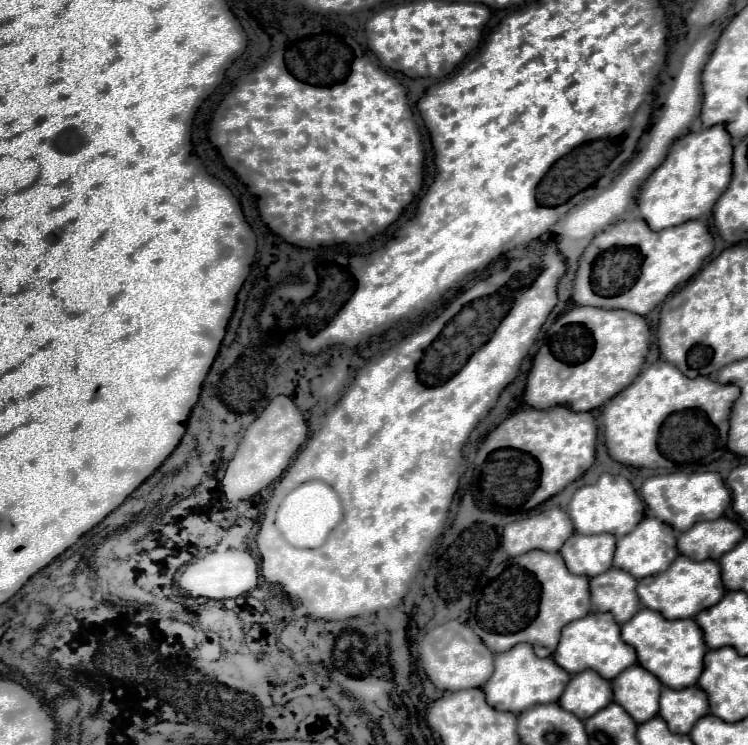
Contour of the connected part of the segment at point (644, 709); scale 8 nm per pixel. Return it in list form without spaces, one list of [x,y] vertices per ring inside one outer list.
[[[635,665],[611,681],[613,701],[619,703],[635,723],[645,723],[659,713],[661,683],[655,675]]]

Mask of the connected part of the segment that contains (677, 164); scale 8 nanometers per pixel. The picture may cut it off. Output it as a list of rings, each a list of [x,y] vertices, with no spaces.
[[[723,125],[677,139],[669,149],[667,159],[641,185],[641,195],[637,199],[641,219],[653,231],[661,231],[691,219],[707,217],[731,181],[731,155],[731,139]]]

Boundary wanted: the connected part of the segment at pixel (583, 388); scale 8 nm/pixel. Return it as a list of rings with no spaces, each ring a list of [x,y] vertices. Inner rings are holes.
[[[573,307],[571,311],[557,317],[557,321],[549,329],[547,349],[541,349],[527,377],[523,401],[533,409],[551,409],[557,405],[565,405],[571,411],[593,411],[601,407],[607,399],[615,397],[623,387],[627,387],[635,375],[641,371],[645,355],[649,351],[649,325],[645,317],[621,311],[621,309],[597,309],[597,307]]]

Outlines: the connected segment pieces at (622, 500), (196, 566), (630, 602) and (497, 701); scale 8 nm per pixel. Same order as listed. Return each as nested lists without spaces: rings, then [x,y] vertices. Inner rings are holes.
[[[607,473],[601,475],[597,483],[577,489],[569,503],[569,515],[571,515],[573,527],[581,535],[611,533],[615,537],[623,537],[637,527],[637,523],[643,519],[643,511],[645,507],[637,497],[633,485],[621,475],[607,475]]]
[[[227,549],[227,551],[213,551],[207,553],[203,559],[191,563],[181,573],[177,585],[189,597],[207,597],[207,599],[233,599],[249,589],[257,587],[257,563],[245,549]]]
[[[611,567],[609,571],[589,581],[591,603],[595,611],[607,611],[615,615],[615,621],[621,625],[639,611],[639,597],[635,587],[637,579],[633,579],[623,569]]]
[[[519,643],[511,651],[495,657],[495,671],[491,679],[485,683],[483,691],[487,695],[487,703],[497,711],[523,713],[527,707],[535,703],[555,703],[563,693],[563,687],[569,681],[569,673],[563,671],[551,657],[539,659],[529,643]]]

